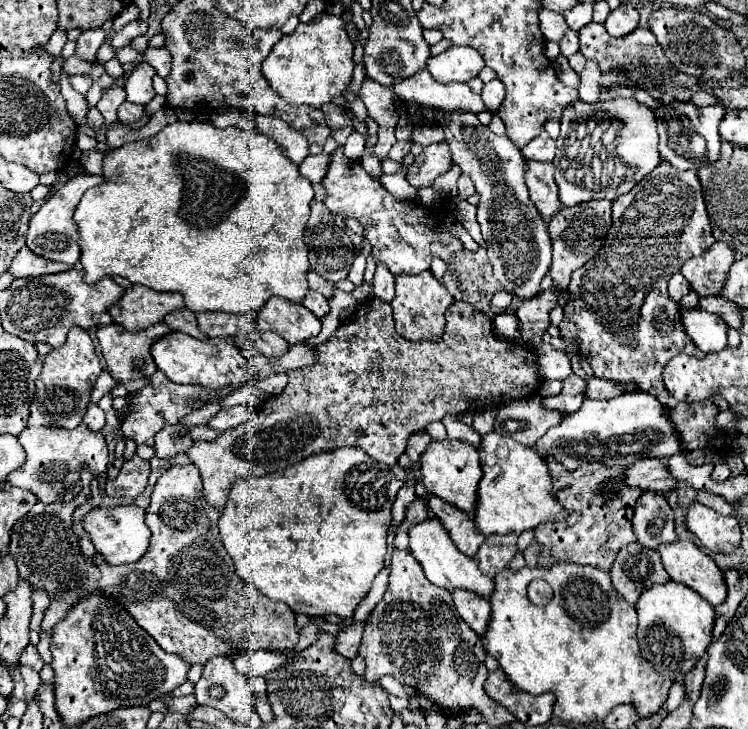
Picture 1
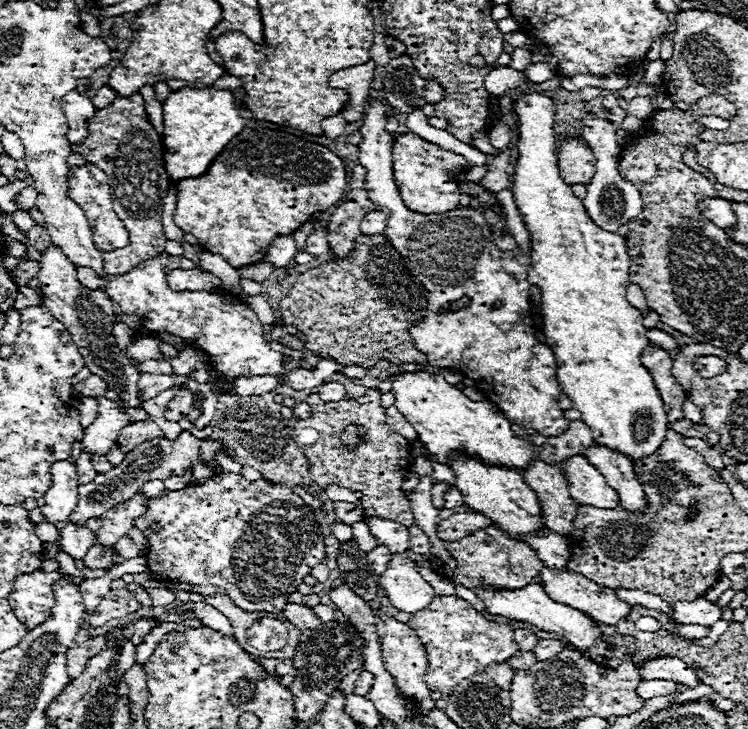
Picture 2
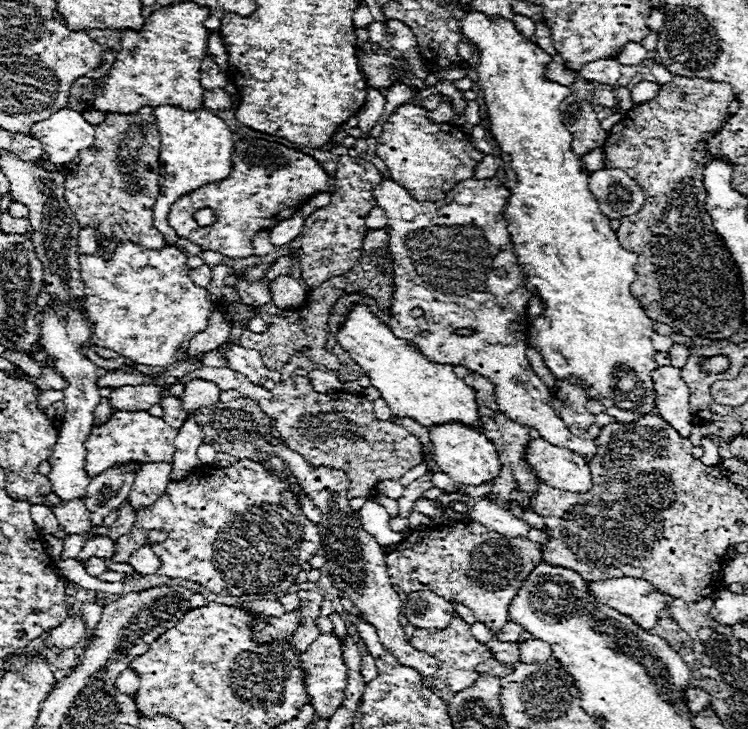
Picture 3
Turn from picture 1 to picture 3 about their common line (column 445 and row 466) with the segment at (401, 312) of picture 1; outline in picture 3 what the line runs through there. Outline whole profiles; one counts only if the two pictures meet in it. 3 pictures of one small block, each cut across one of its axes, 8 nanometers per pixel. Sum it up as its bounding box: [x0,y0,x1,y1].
[270,438,438,676]

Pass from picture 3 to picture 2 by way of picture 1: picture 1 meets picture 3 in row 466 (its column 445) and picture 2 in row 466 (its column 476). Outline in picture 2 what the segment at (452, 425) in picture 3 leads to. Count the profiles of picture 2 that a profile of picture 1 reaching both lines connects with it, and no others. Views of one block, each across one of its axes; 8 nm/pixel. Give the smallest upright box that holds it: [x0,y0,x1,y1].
[450,456,546,538]

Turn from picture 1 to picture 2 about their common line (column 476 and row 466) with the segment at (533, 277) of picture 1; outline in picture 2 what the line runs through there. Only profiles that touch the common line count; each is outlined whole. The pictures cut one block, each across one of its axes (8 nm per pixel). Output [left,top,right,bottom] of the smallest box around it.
[68,430,226,525]

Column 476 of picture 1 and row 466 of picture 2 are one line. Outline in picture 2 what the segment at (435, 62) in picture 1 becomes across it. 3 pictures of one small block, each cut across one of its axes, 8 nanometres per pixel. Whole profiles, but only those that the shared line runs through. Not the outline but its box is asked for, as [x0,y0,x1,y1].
[44,458,78,524]

